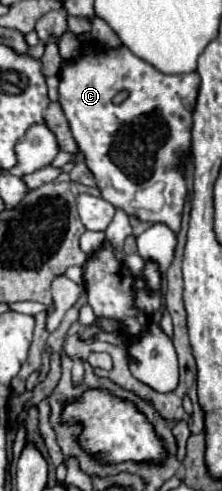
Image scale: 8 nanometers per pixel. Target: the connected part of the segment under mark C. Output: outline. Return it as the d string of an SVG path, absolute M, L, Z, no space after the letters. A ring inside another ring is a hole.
M94 43L92 45L86 45L82 49L82 57L72 61L72 63L62 63L62 69L60 69L60 105L64 109L64 115L70 123L70 129L72 129L72 135L78 143L78 147L82 149L84 157L86 157L86 165L88 169L94 173L96 177L96 183L98 183L98 189L102 193L102 197L112 203L116 209L122 209L128 217L136 217L140 221L148 221L148 223L164 223L168 225L176 235L180 233L180 221L182 221L182 207L184 207L184 201L186 201L186 193L188 193L188 181L184 179L184 175L178 171L178 163L180 163L180 153L190 149L190 131L192 131L192 109L196 105L196 93L198 93L198 87L200 87L200 77L196 71L192 73L182 73L182 75L166 75L162 71L158 71L156 67L152 67L150 63L146 63L144 59L136 57L128 47L118 47L118 49L112 49L112 51L104 51L104 49L96 49L94 51ZM120 91L126 91L128 97L120 103L120 105L114 105L112 99L116 93Z

